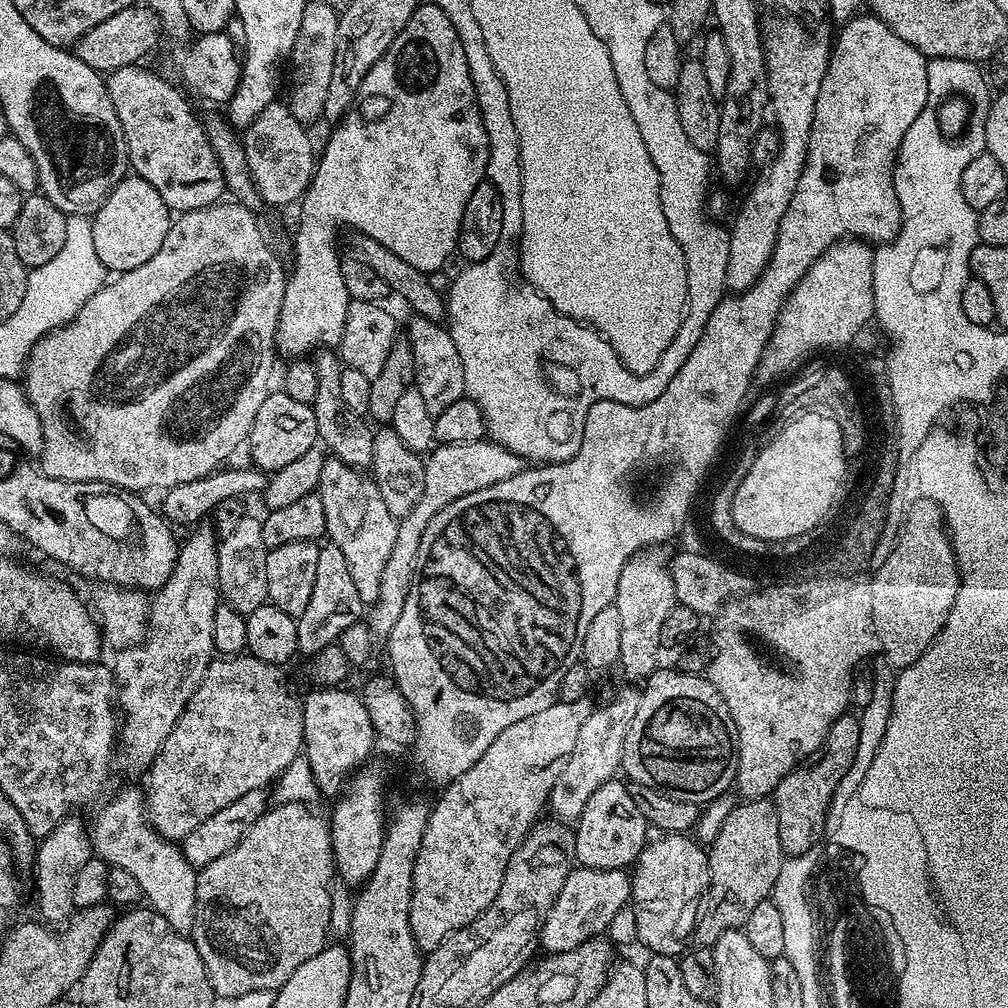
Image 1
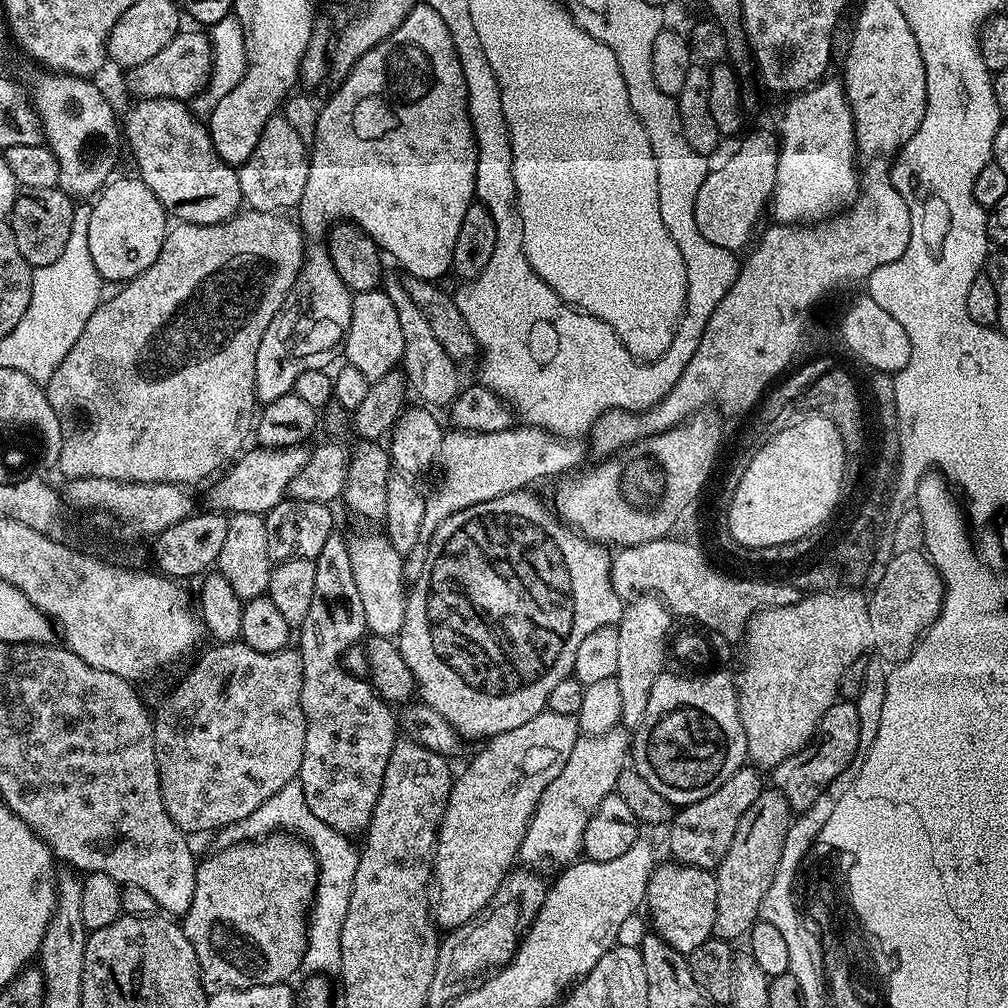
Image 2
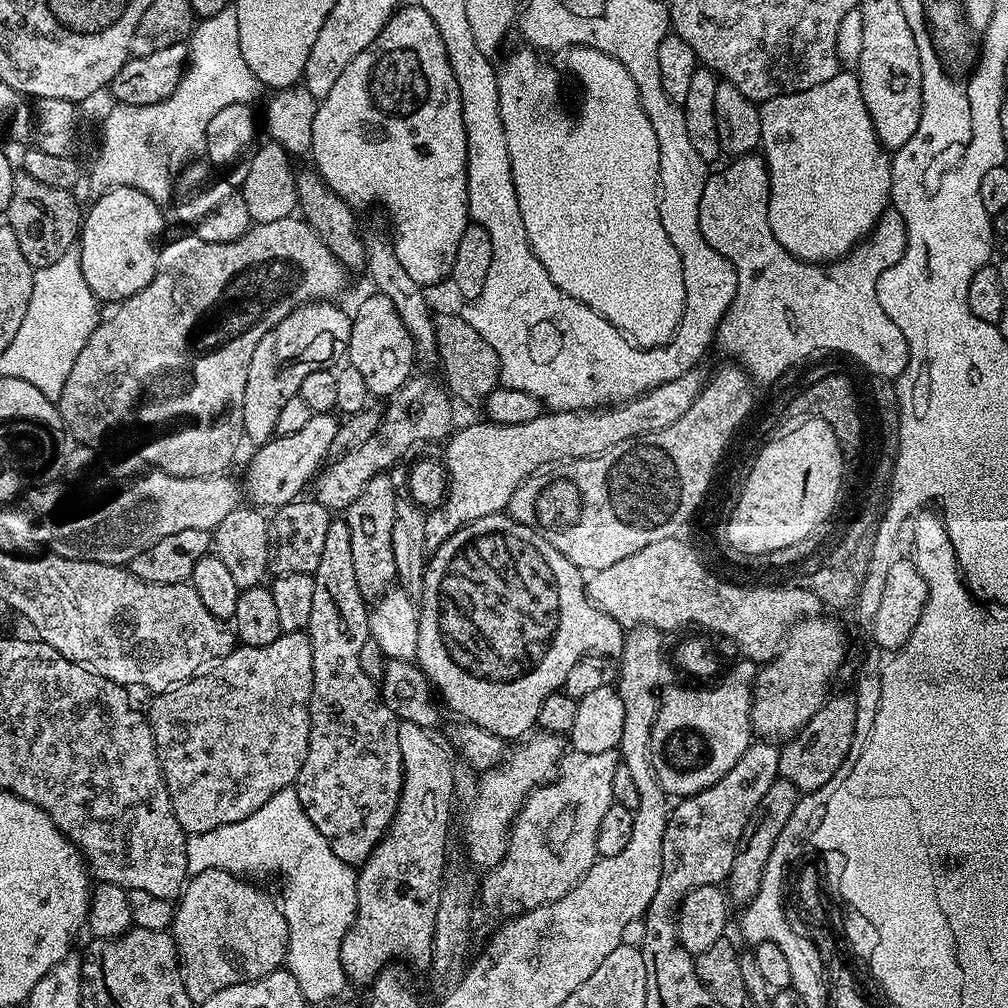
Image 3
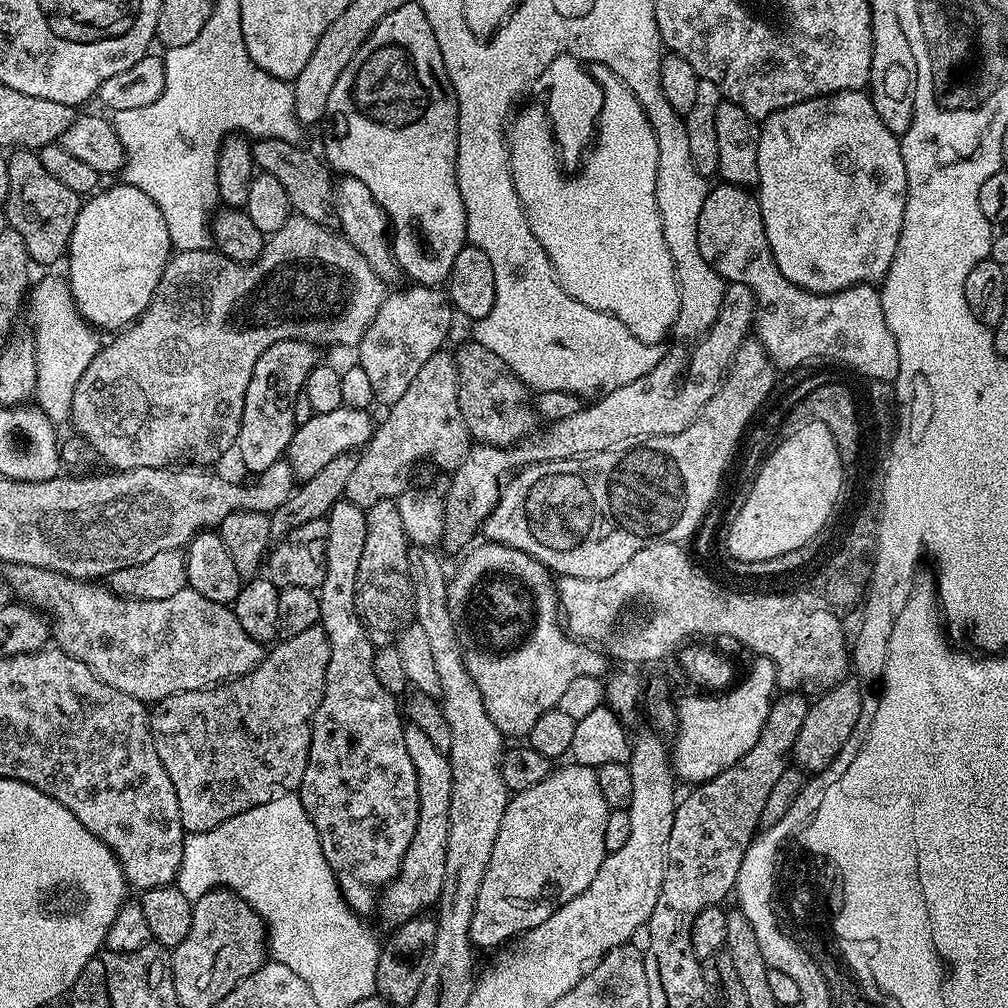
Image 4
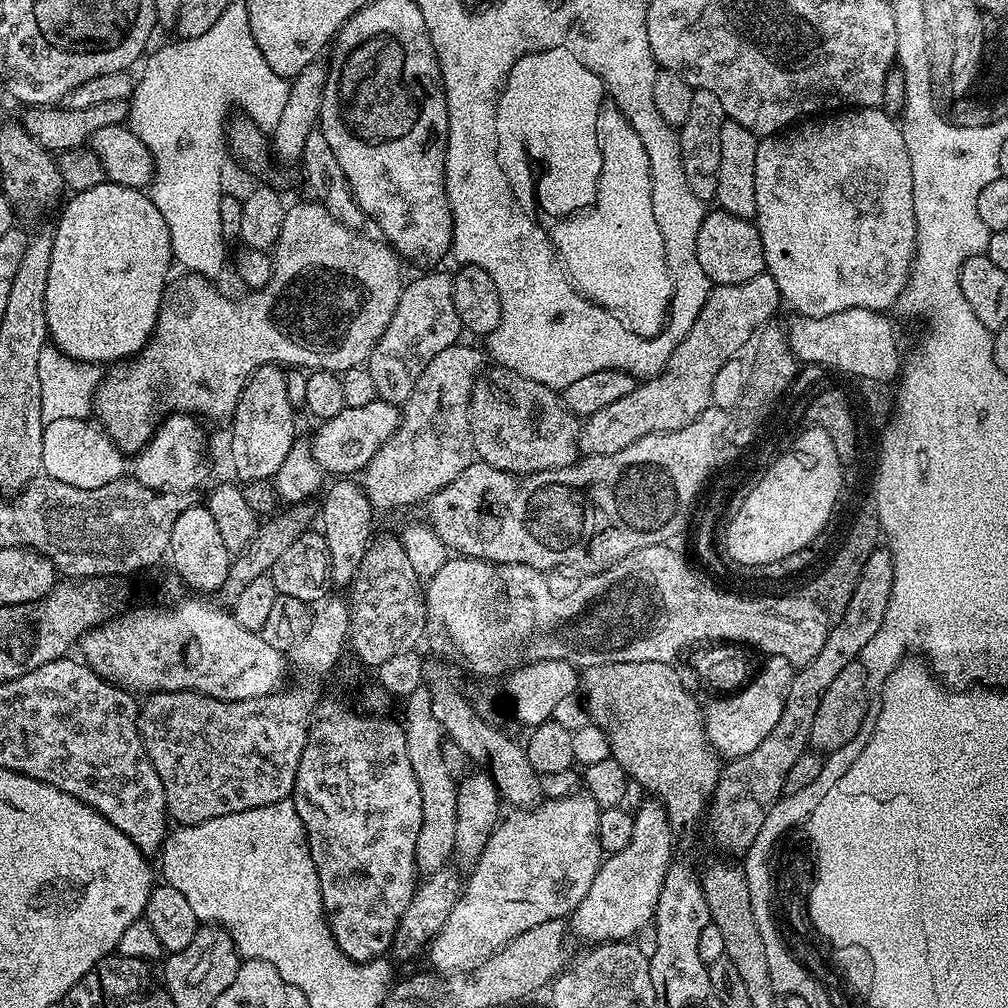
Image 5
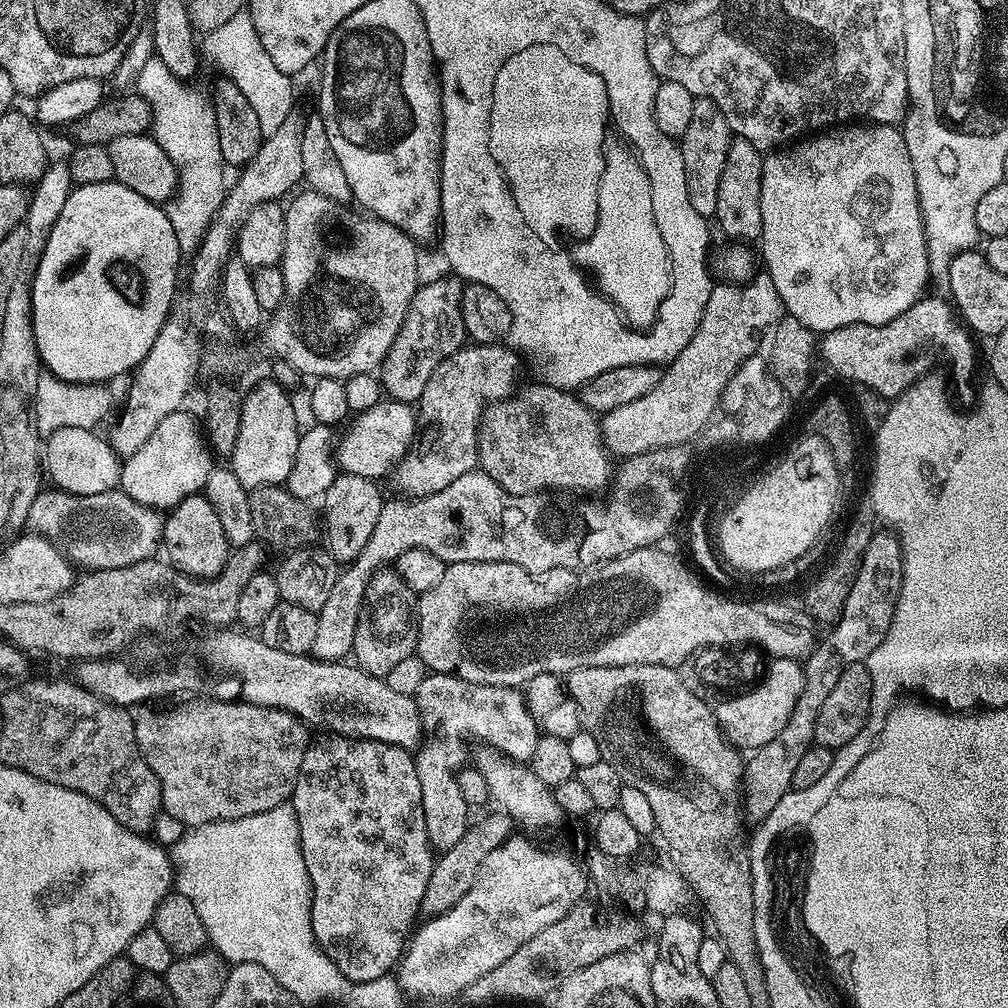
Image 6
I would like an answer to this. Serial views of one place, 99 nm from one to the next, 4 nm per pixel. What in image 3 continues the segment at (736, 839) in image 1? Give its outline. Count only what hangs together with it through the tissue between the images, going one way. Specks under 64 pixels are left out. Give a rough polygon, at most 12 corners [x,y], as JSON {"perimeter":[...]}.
{"perimeter":[[777,777],[737,845],[726,881],[735,905],[761,888],[800,793]]}

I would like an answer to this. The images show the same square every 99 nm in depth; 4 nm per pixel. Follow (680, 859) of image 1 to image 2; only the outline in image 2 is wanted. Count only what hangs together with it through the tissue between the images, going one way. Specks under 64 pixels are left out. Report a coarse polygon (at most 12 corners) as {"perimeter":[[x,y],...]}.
{"perimeter":[[657,863],[646,916],[687,954],[713,939],[718,886],[709,869]]}

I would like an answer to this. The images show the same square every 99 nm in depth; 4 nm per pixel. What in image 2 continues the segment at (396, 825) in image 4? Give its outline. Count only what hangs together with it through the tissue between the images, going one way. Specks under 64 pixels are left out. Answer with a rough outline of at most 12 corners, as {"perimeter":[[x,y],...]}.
{"perimeter":[[348,540],[315,562],[298,629],[316,822],[374,814],[398,718],[344,653],[366,636]]}

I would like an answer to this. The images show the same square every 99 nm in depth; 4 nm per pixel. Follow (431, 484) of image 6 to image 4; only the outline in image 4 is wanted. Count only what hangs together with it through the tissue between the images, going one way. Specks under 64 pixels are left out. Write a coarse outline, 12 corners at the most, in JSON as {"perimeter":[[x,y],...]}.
{"perimeter":[[433,354],[356,456],[343,499],[396,500],[470,447],[455,355]]}

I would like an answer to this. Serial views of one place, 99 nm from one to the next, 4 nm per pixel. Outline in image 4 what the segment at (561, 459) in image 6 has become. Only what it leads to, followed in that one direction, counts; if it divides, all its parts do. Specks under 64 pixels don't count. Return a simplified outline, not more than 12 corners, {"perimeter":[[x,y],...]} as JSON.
{"perimeter":[[481,344],[455,349],[469,437],[511,449],[537,431],[530,389]]}

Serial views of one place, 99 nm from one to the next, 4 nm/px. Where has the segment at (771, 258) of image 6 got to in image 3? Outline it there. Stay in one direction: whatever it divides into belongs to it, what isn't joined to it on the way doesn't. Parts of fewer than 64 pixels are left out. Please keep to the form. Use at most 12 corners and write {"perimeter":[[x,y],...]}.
{"perimeter":[[855,71],[759,105],[768,221],[847,256],[892,161]]}

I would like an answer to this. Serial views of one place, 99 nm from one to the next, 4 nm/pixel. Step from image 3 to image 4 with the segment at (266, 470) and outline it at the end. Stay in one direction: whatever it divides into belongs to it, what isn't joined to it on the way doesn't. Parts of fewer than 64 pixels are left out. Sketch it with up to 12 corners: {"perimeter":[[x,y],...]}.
{"perimeter":[[342,407],[299,425],[286,453],[297,481],[363,449],[371,411]]}

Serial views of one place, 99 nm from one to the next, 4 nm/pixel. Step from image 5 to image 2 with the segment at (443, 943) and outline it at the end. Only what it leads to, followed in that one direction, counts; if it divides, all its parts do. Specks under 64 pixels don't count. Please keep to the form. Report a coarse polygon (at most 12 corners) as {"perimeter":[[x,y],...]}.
{"perimeter":[[617,726],[581,735],[522,838],[525,865],[581,855],[630,764]]}

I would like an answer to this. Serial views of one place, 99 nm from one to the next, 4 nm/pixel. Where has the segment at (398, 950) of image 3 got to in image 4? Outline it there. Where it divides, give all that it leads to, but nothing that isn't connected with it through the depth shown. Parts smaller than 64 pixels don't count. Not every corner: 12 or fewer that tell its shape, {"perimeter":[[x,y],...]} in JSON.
{"perimeter":[[405,723],[420,813],[384,889],[388,926],[439,901],[450,838],[452,771]]}

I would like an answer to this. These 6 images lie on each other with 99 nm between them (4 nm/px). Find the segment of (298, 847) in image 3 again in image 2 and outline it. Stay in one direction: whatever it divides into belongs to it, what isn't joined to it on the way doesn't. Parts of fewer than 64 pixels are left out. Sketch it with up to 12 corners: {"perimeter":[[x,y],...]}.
{"perimeter":[[299,779],[219,829],[220,848],[277,830],[315,854],[316,895],[303,967],[341,962],[359,853],[313,819]]}

